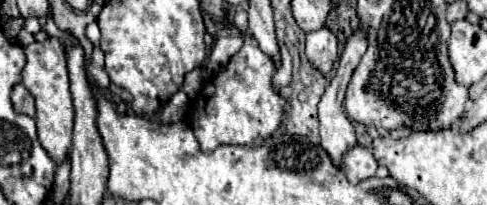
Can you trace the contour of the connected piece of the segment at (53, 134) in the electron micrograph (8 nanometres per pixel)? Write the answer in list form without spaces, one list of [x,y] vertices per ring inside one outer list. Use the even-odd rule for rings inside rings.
[[[49,37],[45,43],[31,43],[25,47],[27,63],[23,67],[23,85],[29,89],[29,93],[35,97],[37,105],[37,135],[43,145],[43,149],[49,153],[49,157],[55,161],[55,165],[61,165],[67,161],[69,145],[73,137],[73,99],[69,91],[69,73],[67,73],[67,57],[61,47],[61,41],[57,37]]]

